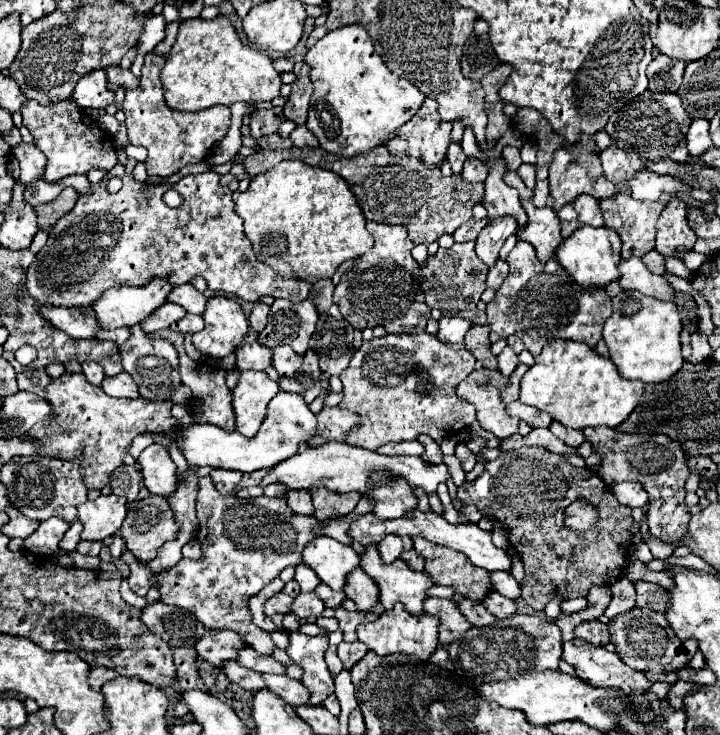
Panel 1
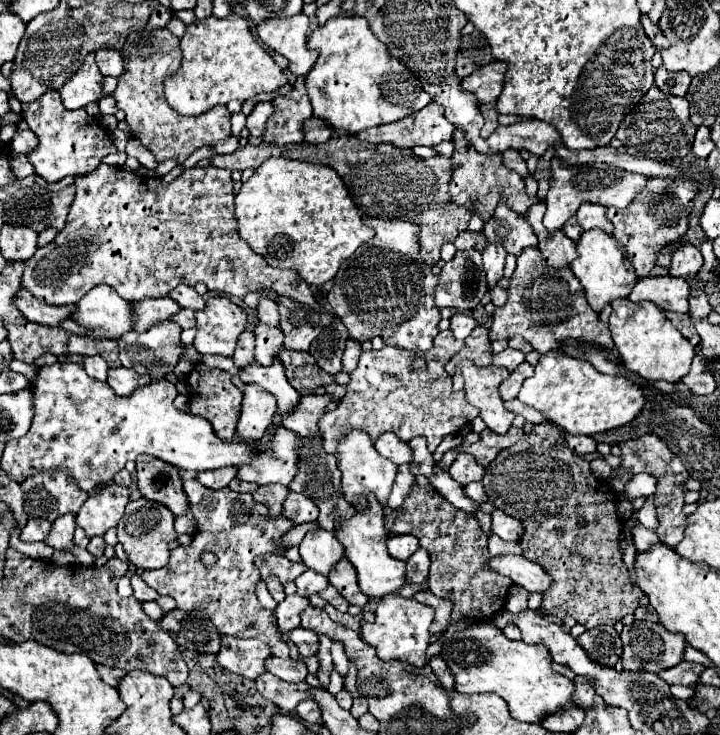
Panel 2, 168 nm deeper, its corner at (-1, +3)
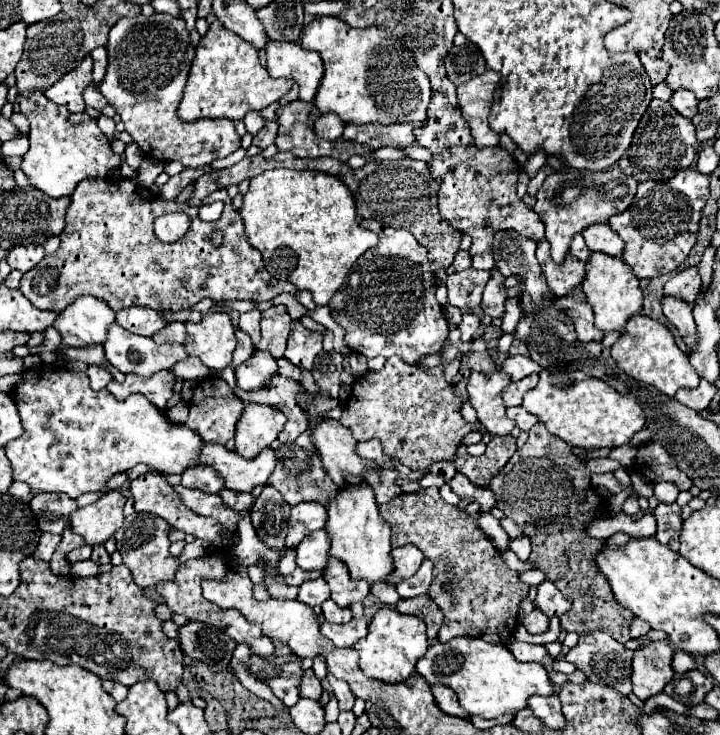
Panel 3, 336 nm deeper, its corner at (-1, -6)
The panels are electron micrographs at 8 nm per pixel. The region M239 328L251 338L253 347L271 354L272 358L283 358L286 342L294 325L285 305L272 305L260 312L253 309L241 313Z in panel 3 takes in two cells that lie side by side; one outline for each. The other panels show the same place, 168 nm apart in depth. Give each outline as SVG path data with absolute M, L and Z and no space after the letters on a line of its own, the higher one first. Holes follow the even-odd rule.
M272 305L262 312L261 339L256 349L266 351L272 358L283 358L293 325L285 305Z
M253 309L246 313L241 313L239 318L239 328L242 332L245 332L251 338L253 347L256 347L261 339L260 323L262 319L262 312L257 309Z

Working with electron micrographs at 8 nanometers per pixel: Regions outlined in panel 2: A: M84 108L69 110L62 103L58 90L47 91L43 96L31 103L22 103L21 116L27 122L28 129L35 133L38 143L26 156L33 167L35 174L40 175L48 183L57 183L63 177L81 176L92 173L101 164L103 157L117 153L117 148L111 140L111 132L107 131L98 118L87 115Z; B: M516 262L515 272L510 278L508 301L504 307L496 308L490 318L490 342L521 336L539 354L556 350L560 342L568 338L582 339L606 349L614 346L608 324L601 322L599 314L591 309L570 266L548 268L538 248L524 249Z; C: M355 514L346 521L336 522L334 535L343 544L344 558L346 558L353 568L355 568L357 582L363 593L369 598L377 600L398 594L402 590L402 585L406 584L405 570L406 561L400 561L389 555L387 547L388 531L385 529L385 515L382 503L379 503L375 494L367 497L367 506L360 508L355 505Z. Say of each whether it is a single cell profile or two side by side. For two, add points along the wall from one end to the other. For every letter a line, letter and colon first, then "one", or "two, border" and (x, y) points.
A: one
B: one
C: one

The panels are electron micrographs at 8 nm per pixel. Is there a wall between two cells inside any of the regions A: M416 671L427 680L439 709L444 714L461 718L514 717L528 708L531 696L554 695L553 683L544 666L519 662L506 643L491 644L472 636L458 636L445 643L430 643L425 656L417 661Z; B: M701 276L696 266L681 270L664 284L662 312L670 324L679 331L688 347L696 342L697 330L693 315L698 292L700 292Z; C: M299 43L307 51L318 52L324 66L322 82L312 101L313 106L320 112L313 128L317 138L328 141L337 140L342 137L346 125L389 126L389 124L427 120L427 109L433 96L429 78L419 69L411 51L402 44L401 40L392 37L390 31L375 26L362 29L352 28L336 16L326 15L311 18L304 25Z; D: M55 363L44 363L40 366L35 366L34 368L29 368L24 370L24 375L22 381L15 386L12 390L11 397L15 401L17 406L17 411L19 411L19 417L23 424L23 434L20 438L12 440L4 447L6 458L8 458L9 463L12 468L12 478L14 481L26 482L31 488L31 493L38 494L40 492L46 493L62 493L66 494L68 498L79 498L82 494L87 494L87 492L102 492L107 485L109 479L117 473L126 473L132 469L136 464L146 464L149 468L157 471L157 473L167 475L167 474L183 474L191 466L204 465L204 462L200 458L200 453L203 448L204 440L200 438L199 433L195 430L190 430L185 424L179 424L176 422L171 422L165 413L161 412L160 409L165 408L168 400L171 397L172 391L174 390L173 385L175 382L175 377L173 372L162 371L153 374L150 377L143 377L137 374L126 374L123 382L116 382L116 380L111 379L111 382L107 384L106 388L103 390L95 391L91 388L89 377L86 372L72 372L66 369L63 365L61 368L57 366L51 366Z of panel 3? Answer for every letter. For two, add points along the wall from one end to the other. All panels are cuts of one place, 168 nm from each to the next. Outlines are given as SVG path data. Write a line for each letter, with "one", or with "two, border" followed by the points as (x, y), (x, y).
A: two, border (430, 685), (437, 682), (447, 685), (454, 692), (458, 703), (470, 716)
B: two, border (664, 295), (676, 296), (692, 304)
C: two, border (320, 115), (332, 112), (345, 125)
D: two, border (106, 388), (119, 400), (125, 399), (131, 393), (141, 393), (159, 409)

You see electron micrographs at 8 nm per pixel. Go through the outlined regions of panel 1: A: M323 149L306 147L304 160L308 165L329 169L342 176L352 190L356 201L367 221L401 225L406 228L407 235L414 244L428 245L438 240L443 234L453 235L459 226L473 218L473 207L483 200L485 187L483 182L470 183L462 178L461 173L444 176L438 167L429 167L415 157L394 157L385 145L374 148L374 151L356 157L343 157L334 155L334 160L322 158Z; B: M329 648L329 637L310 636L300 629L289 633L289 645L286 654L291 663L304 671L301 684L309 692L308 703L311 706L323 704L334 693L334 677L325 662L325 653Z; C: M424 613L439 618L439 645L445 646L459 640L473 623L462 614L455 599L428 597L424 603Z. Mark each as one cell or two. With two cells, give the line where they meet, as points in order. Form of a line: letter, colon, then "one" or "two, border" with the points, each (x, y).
A: one
B: one
C: one

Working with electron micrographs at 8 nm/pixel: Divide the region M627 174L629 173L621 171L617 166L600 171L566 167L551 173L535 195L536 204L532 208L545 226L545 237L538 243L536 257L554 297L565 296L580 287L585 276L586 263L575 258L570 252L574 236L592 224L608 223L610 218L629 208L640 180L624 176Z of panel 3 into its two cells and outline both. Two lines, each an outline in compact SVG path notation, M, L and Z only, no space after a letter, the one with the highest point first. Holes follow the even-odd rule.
M617 166L600 171L566 167L564 170L554 171L546 178L535 195L536 204L532 208L543 221L544 239L549 241L550 255L555 262L563 263L576 234L592 224L608 223L610 218L629 208L640 180L624 176L627 174L629 173L621 171Z
M544 239L538 243L536 257L549 291L554 294L554 297L565 296L571 290L580 287L585 276L586 263L575 258L570 251L567 252L563 263L555 262L550 255L549 241Z

